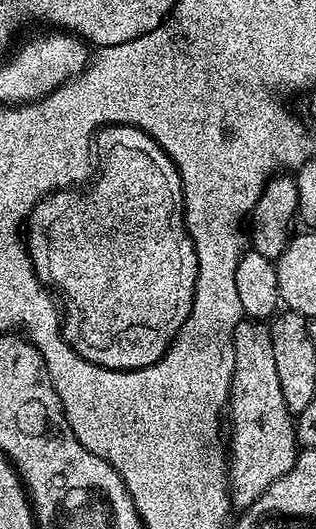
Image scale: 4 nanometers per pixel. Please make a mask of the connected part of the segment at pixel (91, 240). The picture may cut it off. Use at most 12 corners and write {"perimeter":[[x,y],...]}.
{"perimeter":[[133,125],[27,218],[65,341],[146,369],[193,310],[175,163]]}

